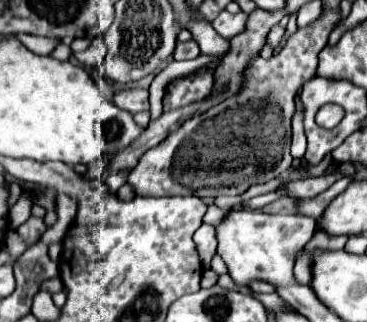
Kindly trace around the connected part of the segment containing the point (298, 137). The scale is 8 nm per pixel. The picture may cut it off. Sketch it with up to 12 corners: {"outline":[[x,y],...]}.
{"outline":[[296,96],[292,116],[292,156],[302,158],[306,152],[302,118],[304,104]]}

